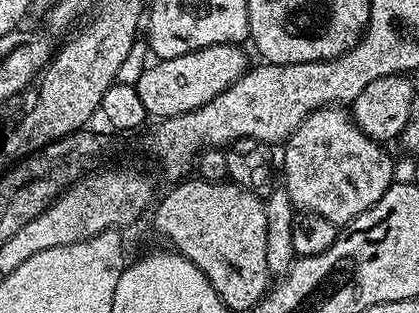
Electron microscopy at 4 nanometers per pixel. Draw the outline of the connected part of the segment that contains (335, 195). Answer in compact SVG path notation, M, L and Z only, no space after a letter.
M327 107L317 109L284 143L286 149L280 157L280 173L286 176L284 188L286 194L292 199L295 210L304 213L315 213L324 215L334 225L344 227L356 215L368 211L372 203L379 201L388 191L390 186L395 184L394 161L385 153L383 146L377 141L373 141L360 127L354 122L353 116L345 108Z

